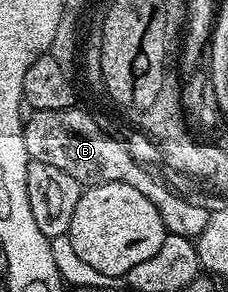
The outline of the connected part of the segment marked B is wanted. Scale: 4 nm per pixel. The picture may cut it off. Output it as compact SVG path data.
M79 106L65 110L32 111L26 117L23 126L25 150L28 157L37 162L49 162L49 166L57 166L65 170L65 174L73 174L77 182L84 186L121 182L133 186L133 190L141 190L163 219L168 233L172 236L190 236L198 238L209 226L212 209L203 204L194 204L175 192L170 192L159 180L154 180L141 165L135 161L135 156L119 140L114 140L93 117L82 112Z

